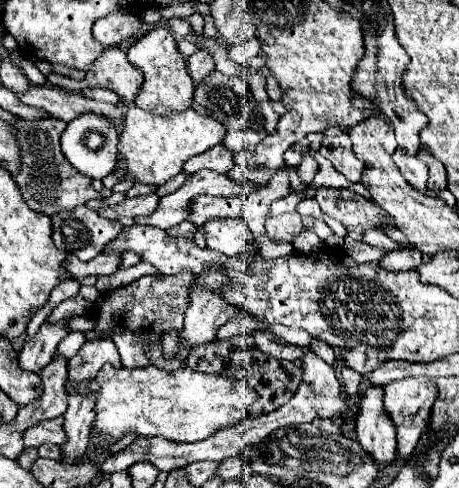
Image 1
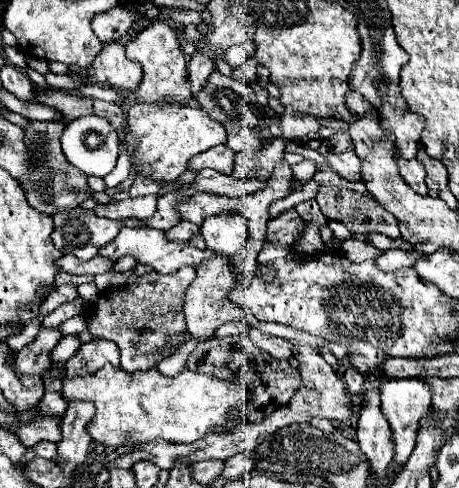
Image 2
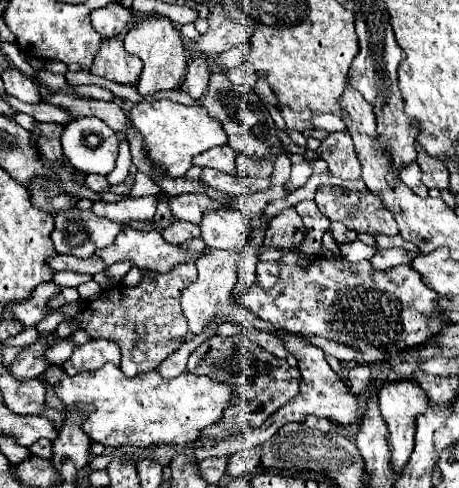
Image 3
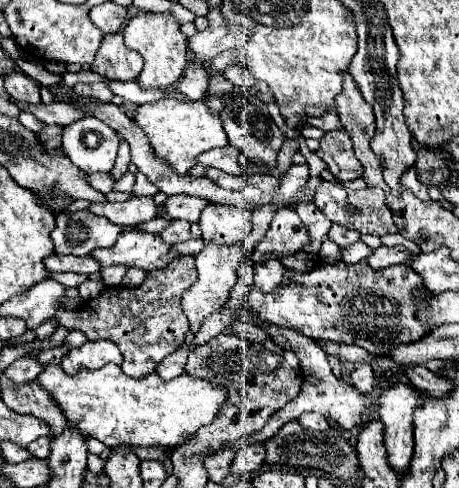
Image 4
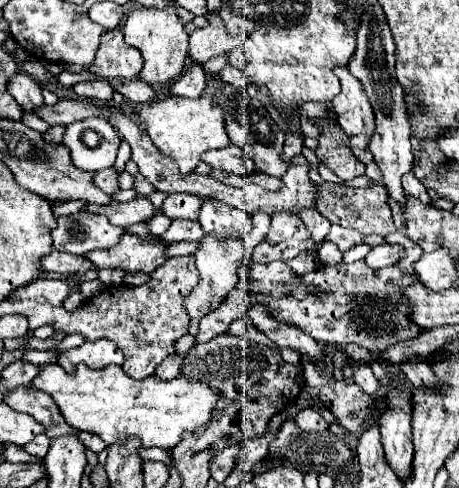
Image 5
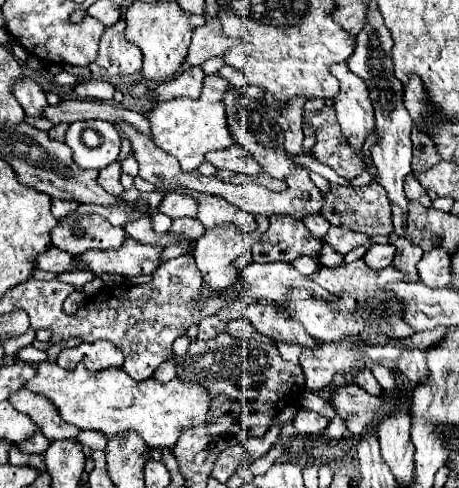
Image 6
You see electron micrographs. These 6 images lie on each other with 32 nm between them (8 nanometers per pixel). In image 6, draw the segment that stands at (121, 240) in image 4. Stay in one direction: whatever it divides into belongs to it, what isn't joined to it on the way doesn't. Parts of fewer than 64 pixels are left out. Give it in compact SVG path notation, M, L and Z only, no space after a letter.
M126 236L120 248L88 250L76 260L80 264L86 264L96 276L100 276L102 272L122 274L122 276L140 276L140 274L152 274L160 266L162 262L160 252L162 252L162 246L142 244Z

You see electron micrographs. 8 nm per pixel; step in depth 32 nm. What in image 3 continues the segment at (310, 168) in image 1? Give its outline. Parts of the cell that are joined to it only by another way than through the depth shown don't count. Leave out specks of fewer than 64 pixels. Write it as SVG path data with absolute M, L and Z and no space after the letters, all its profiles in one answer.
M304 160L302 164L294 164L292 166L292 176L290 182L286 186L288 192L294 192L298 188L298 184L306 184L306 180L312 176L312 164L308 160Z

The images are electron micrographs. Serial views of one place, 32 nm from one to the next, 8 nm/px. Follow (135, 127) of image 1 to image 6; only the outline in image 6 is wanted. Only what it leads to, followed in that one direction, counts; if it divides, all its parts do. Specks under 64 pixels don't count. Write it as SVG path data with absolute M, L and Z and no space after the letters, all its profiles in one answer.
M210 74L204 78L204 88L200 98L196 100L172 98L172 100L158 102L146 112L142 112L144 118L148 118L150 122L150 134L154 144L162 148L166 154L174 156L180 162L182 172L196 170L204 162L206 152L232 146L232 136L228 132L226 112L222 104L222 94L226 88L228 88L228 82L222 76Z

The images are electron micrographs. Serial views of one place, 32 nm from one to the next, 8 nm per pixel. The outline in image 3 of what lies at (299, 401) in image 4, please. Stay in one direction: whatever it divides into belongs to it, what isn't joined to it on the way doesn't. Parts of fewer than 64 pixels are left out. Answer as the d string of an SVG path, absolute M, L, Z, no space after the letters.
M289 333L282 336L288 342L288 351L290 351L298 360L298 368L300 370L301 384L300 392L284 406L278 408L274 414L270 414L264 424L260 428L244 428L240 430L234 438L222 438L222 440L214 440L214 438L206 438L202 440L202 446L196 448L194 452L194 460L206 460L212 456L232 456L238 450L248 450L254 446L260 446L264 440L272 438L276 434L276 430L280 430L282 426L290 424L290 422L304 422L306 416L320 416L320 418L328 418L338 422L340 426L352 426L360 422L362 416L362 402L358 402L358 398L350 392L350 388L346 388L346 382L340 380L334 370L330 368L330 364L324 358L324 352L316 346L305 344L300 335Z

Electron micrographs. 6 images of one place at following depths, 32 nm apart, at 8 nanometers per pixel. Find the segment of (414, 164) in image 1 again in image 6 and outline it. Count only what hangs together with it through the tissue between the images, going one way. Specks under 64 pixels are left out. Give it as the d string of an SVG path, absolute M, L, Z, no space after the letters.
M412 172L404 176L404 192L406 192L408 200L418 200L420 204L426 204L428 208L432 206L432 200L430 200L428 192L424 190L424 186L420 186L420 182L416 180L416 176Z

